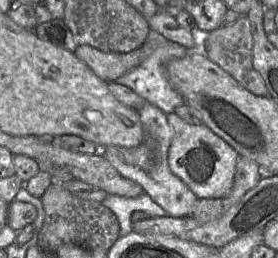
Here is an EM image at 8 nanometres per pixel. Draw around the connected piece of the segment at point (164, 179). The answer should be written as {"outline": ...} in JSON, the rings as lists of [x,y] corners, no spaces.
{"outline":[[[147,102],[138,110],[143,128],[143,140],[132,148],[118,146],[100,147],[98,155],[102,155],[125,178],[137,182],[152,200],[160,205],[166,214],[172,217],[190,217],[198,197],[168,166],[168,151],[172,140],[172,128],[167,115],[157,106]]]}

